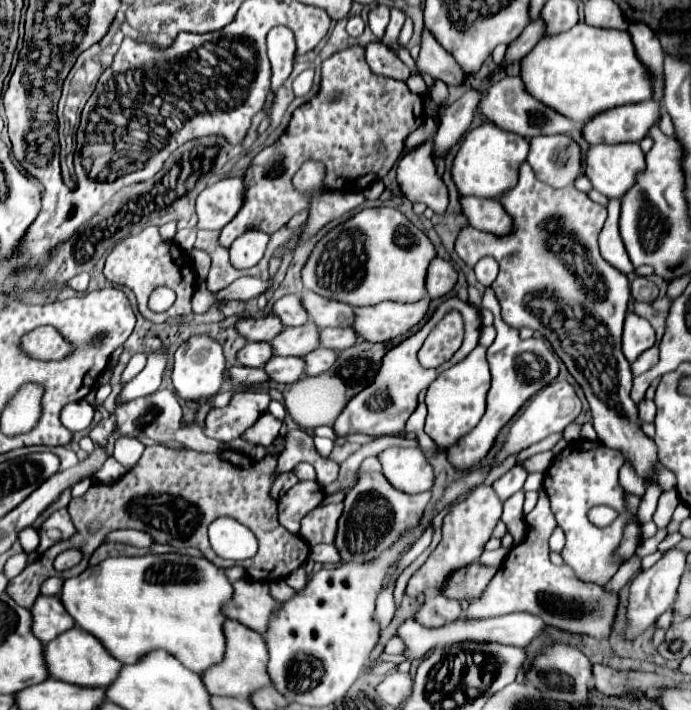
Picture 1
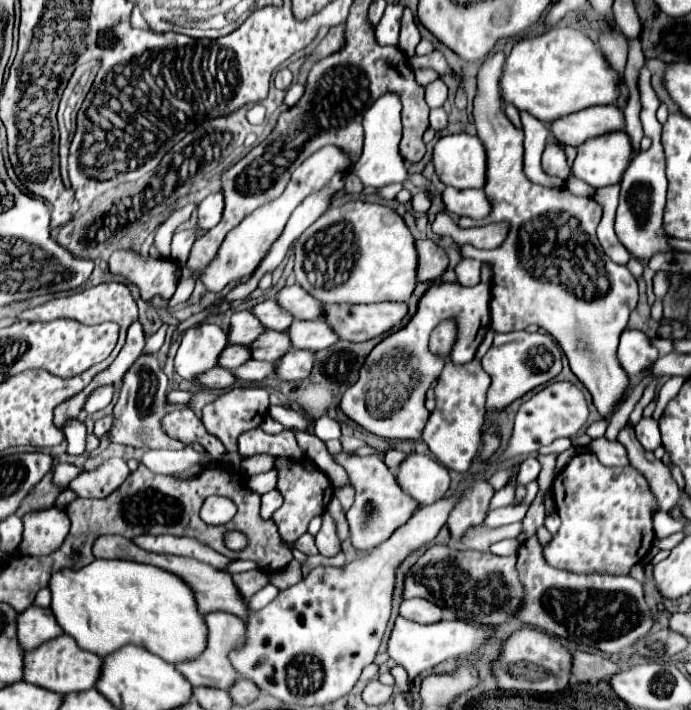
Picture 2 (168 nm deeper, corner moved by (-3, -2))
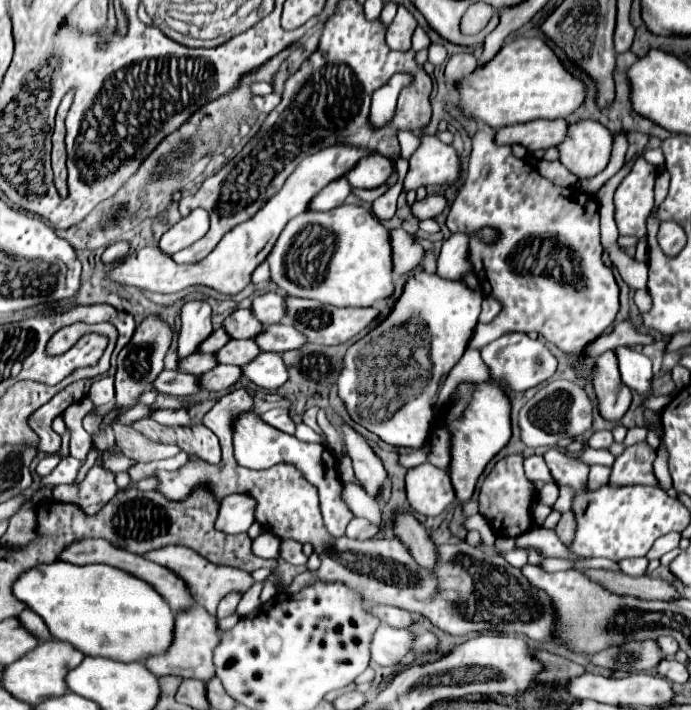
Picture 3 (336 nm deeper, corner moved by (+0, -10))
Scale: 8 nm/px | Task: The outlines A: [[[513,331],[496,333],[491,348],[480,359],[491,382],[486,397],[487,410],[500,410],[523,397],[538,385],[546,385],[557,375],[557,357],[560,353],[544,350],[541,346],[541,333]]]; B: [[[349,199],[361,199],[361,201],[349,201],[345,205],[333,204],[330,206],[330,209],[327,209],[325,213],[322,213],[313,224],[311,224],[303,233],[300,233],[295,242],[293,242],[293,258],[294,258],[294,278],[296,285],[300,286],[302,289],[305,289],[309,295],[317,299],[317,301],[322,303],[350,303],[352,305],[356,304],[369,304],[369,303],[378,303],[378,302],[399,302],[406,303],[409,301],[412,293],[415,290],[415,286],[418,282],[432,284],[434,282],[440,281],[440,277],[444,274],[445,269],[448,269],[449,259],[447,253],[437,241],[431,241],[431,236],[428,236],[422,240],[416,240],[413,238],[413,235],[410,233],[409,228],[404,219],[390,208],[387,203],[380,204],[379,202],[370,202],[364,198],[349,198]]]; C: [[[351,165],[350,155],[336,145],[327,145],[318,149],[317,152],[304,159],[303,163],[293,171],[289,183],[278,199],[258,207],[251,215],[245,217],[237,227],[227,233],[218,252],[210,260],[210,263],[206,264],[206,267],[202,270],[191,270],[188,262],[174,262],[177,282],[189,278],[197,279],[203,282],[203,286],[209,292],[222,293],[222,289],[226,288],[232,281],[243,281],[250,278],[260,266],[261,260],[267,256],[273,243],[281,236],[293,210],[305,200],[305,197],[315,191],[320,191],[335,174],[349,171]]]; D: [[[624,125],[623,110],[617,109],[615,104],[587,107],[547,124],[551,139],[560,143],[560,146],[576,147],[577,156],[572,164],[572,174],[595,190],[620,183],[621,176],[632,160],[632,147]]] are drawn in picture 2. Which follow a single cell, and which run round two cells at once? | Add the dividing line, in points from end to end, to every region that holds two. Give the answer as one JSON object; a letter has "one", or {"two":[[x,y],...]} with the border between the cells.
{"A":"one","B":{"two":[[415,239],[413,246],[416,250],[415,271],[418,281]]},"C":"one","D":{"two":[[623,129],[618,128],[591,136],[576,148]]}}

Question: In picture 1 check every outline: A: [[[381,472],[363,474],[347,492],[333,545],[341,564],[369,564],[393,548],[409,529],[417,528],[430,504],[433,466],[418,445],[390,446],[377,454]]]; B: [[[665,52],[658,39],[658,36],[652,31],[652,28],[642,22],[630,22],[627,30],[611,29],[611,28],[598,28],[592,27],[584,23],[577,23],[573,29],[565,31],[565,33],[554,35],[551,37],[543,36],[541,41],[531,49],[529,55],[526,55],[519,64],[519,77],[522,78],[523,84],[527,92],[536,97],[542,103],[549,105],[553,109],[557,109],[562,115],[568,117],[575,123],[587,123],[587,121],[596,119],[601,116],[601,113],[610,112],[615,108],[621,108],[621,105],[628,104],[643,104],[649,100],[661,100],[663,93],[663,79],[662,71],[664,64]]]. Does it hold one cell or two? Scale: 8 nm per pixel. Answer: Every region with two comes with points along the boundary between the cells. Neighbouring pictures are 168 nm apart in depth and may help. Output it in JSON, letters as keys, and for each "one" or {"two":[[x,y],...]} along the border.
{"A":{"two":[[382,472],[383,476],[399,490],[411,493],[429,490]]},"B":{"two":[[627,29],[637,56],[651,71],[652,81],[655,84],[653,99]]}}

